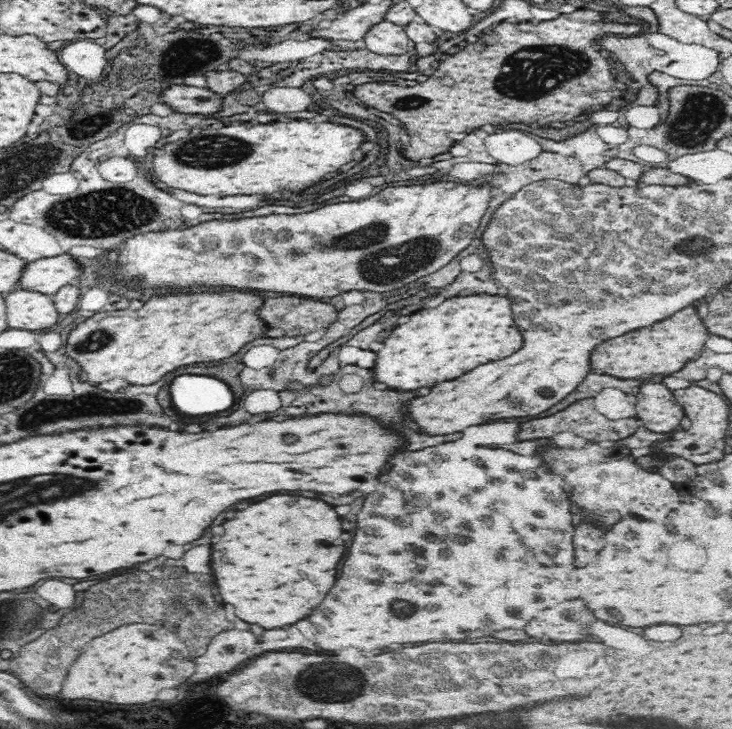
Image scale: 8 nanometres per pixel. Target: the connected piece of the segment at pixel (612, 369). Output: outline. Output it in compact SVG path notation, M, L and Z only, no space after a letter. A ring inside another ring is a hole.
M688 306L674 316L666 318L662 322L656 322L654 326L648 326L646 330L634 330L634 334L610 338L610 340L598 344L592 350L592 356L590 356L592 370L596 374L610 374L610 376L616 376L616 378L638 378L642 374L674 374L674 372L682 370L688 360L694 360L698 356L698 352L704 348L704 342L708 340L710 334L708 334L709 330L704 328L702 322L703 320L700 320L698 312L692 306Z

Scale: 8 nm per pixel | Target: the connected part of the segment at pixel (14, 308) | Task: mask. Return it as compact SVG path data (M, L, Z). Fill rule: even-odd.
M16 288L5 297L7 325L18 330L51 330L62 319L48 294Z

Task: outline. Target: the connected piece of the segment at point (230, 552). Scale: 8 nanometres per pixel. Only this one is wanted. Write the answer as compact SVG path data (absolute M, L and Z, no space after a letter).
M276 494L258 504L236 512L236 516L222 524L224 534L220 542L212 546L212 572L226 604L234 606L234 612L240 620L248 624L258 624L266 630L282 628L292 622L298 622L312 614L312 610L322 602L328 590L336 582L336 566L342 560L346 546L340 540L342 528L340 518L322 500Z

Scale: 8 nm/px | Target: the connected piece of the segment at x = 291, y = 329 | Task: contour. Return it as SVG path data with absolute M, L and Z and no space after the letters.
M282 296L272 298L262 304L262 318L266 318L268 328L282 328L284 336L305 336L315 328L329 328L337 319L338 311L331 306L321 302L320 298L298 298L298 296Z

